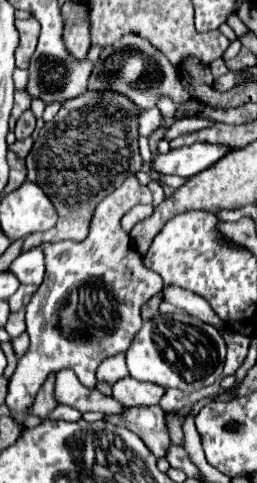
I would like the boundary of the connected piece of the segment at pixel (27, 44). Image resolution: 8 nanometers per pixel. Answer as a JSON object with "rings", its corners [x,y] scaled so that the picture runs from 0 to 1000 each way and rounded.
{"rings":[[[101,39],[101,43],[62,43],[62,60],[78,68],[78,93],[62,101],[62,139],[70,143],[109,143],[125,110],[140,106],[148,72],[156,72],[156,48],[140,39]]]}

